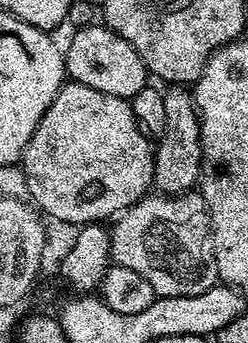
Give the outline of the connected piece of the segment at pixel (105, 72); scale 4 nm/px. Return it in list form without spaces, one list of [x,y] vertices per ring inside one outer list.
[[[106,25],[80,27],[74,32],[71,44],[65,47],[65,71],[74,82],[89,85],[101,93],[130,100],[149,83],[147,66],[141,61],[139,51]]]

